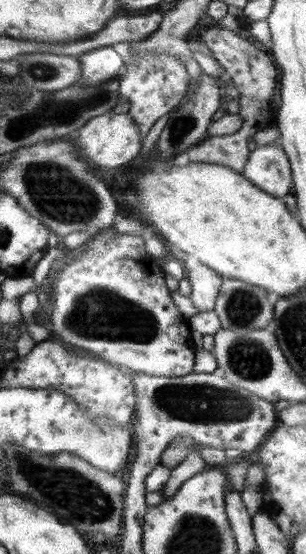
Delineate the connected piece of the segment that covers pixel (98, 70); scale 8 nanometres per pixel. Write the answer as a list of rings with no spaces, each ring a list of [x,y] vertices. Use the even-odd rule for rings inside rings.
[[[104,46],[90,50],[78,57],[81,62],[80,81],[75,86],[92,88],[103,82],[115,79],[124,74],[126,65],[121,55],[113,46]]]

